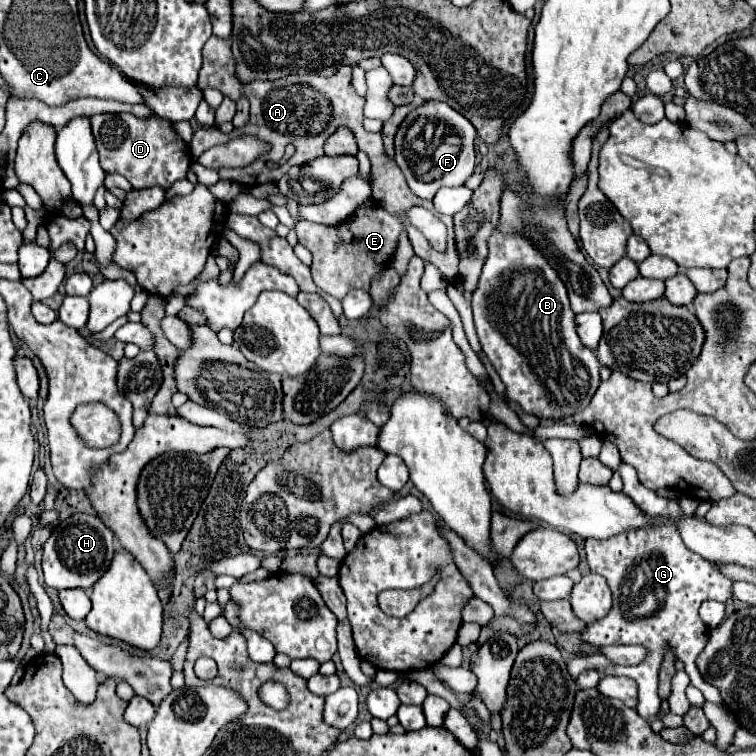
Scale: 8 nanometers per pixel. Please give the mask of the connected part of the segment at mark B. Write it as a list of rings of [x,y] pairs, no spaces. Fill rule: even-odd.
[[[494,228],[488,240],[488,258],[482,268],[480,282],[472,296],[474,326],[482,350],[496,368],[500,380],[506,386],[506,398],[516,402],[524,414],[534,414],[542,418],[570,418],[574,412],[586,408],[600,384],[598,368],[600,362],[590,348],[580,344],[580,338],[574,328],[574,312],[568,302],[564,282],[544,258],[544,254],[518,232],[502,232]]]

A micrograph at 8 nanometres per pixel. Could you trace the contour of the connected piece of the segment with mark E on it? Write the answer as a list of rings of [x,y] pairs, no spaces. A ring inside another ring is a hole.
[[[288,198],[288,212],[296,220],[296,234],[298,242],[304,244],[312,252],[312,278],[318,288],[328,292],[330,296],[342,300],[352,288],[370,290],[370,284],[376,276],[382,274],[386,262],[392,260],[398,248],[398,236],[406,232],[406,224],[416,226],[422,230],[430,246],[438,252],[446,252],[446,226],[444,222],[426,208],[414,206],[408,212],[390,214],[386,208],[372,204],[372,206],[358,206],[350,218],[346,218],[338,226],[314,224],[298,216],[300,204]]]

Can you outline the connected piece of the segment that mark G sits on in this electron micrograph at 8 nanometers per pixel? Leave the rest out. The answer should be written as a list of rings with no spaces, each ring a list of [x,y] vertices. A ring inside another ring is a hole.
[[[620,464],[620,476],[624,482],[624,494],[630,496],[634,502],[640,504],[640,510],[644,516],[652,520],[652,524],[644,528],[632,528],[626,532],[620,532],[606,540],[586,540],[586,560],[592,572],[606,578],[610,590],[612,590],[612,610],[606,618],[598,620],[596,624],[588,624],[588,628],[582,632],[582,640],[596,646],[606,644],[642,644],[648,648],[648,658],[640,662],[638,666],[624,668],[624,676],[638,682],[638,706],[636,712],[650,720],[658,714],[660,708],[660,696],[658,696],[658,672],[662,666],[664,656],[668,650],[674,652],[676,660],[684,662],[684,670],[690,676],[692,684],[702,690],[704,698],[716,704],[722,704],[720,692],[712,688],[710,684],[704,684],[694,660],[706,646],[710,634],[704,622],[698,616],[698,608],[704,600],[720,600],[726,602],[732,598],[732,586],[734,580],[724,576],[712,562],[704,560],[702,556],[690,552],[678,532],[676,522],[680,518],[686,518],[682,512],[678,500],[668,500],[656,496],[652,490],[644,488],[640,480],[636,478],[636,470],[628,464]],[[656,518],[668,518],[666,524],[654,524]],[[628,572],[632,572],[630,580],[630,594],[628,594]],[[636,574],[642,574],[642,578],[636,578]],[[652,596],[654,610],[652,614],[646,614],[646,600]]]

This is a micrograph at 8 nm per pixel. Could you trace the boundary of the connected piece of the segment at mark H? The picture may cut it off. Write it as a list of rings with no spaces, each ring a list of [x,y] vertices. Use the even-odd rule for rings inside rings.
[[[74,512],[66,520],[62,520],[58,526],[54,526],[50,538],[44,544],[42,554],[42,568],[44,568],[44,582],[46,586],[54,590],[66,590],[66,588],[92,588],[102,574],[110,568],[110,562],[114,558],[114,532],[94,514]]]

